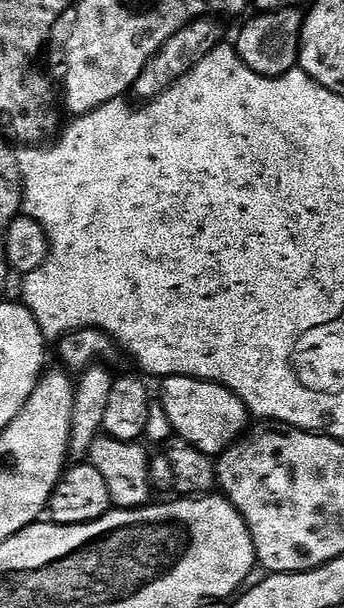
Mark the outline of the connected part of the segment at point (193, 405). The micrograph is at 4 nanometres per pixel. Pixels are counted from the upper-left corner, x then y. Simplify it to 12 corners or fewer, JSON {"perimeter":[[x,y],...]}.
{"perimeter":[[168,376],[161,403],[178,439],[218,458],[244,435],[237,393]]}

